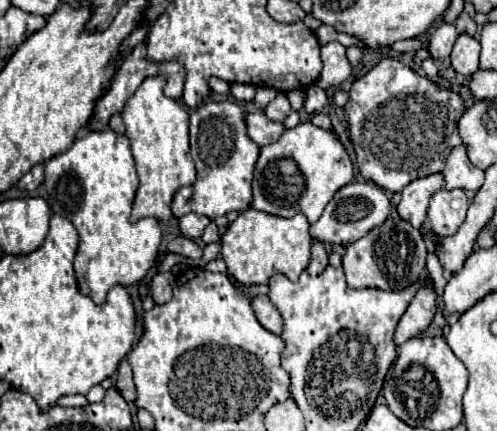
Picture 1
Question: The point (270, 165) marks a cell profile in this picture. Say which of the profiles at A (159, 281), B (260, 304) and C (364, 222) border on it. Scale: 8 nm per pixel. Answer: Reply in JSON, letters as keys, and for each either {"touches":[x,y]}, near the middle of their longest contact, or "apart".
{"A":"apart","B":"apart","C":{"touches":[330,200]}}

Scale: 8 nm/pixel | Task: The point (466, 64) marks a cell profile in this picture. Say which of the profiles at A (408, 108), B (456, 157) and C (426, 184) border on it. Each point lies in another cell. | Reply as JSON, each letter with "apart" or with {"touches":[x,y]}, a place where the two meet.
{"A":"apart","B":"apart","C":"apart"}

